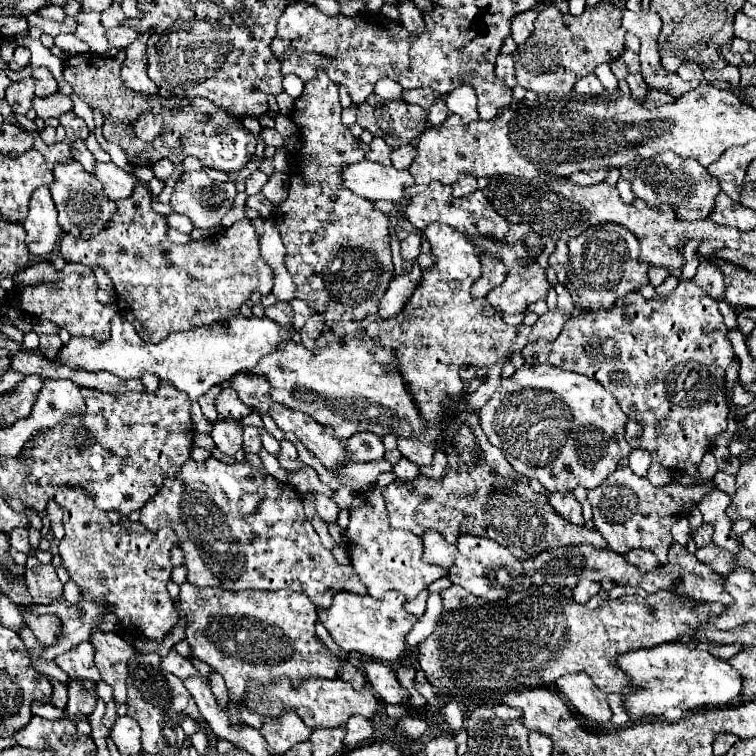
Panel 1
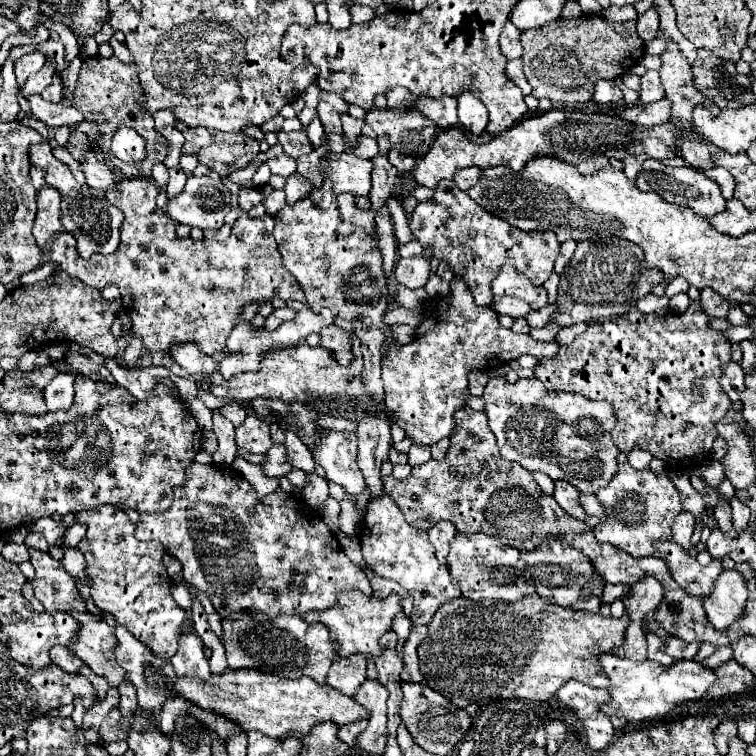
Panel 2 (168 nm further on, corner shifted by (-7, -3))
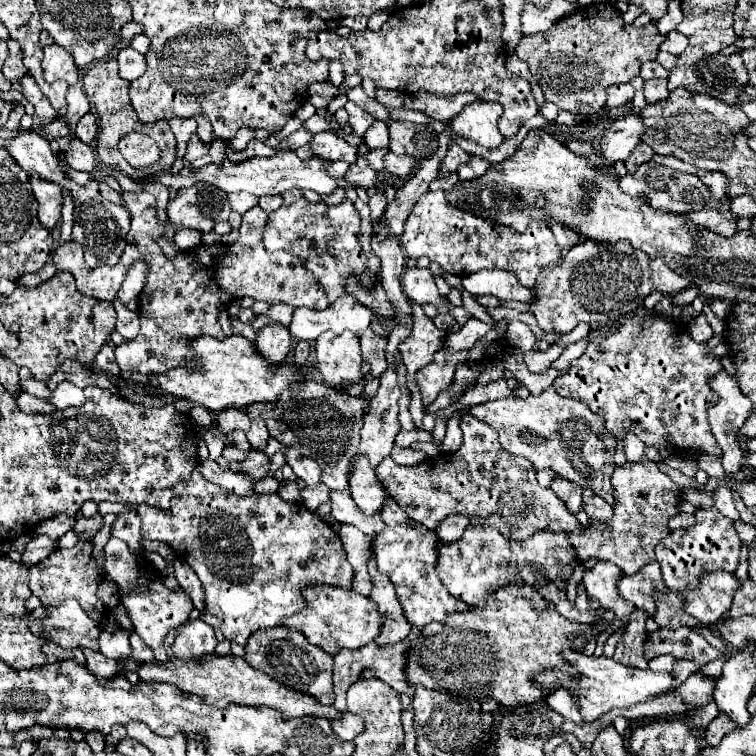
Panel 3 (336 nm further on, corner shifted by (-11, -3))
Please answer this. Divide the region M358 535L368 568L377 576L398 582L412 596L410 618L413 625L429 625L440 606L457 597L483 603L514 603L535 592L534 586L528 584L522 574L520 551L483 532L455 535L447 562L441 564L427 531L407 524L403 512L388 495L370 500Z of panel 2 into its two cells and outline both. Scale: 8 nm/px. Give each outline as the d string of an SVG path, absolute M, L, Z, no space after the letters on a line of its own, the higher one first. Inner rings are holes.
M390 496L370 500L358 535L361 553L368 568L377 576L398 582L412 596L410 618L413 625L429 625L444 602L461 597L460 586L451 579L447 565L436 559L427 531L407 524L403 512L391 501Z
M483 532L458 533L450 543L446 565L451 579L460 586L461 597L483 603L514 603L535 592L534 586L524 579L520 556L517 548L503 543L495 536Z

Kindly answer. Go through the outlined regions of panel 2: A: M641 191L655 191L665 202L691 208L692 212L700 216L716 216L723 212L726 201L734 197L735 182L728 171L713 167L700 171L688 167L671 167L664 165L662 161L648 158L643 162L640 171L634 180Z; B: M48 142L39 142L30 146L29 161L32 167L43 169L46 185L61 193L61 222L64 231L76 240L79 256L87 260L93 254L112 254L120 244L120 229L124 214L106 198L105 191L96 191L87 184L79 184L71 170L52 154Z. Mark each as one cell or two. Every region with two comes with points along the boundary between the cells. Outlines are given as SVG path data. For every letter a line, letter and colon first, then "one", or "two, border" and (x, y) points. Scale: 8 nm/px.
A: two, border (701, 170), (719, 186), (721, 194), (726, 200)
B: one

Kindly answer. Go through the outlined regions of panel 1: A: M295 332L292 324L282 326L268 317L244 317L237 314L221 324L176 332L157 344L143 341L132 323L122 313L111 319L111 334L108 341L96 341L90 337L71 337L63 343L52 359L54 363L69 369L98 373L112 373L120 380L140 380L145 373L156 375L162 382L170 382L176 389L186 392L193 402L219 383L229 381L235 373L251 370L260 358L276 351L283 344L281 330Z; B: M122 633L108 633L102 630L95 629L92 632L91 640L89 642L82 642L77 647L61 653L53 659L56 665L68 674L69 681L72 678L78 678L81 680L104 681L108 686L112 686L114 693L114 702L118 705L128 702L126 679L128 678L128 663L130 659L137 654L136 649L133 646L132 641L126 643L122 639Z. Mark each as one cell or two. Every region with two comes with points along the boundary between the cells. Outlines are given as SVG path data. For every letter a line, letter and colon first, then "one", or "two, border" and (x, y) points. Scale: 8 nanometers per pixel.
A: one
B: two, border (90, 641), (94, 649), (94, 664), (103, 679)

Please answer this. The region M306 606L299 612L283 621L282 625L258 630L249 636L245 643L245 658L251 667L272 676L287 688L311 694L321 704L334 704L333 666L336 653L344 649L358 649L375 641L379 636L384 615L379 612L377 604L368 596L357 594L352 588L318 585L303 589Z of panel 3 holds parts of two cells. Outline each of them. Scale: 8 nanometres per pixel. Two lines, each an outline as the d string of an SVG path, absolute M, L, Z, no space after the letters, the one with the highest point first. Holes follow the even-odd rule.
M331 585L309 586L303 592L305 608L284 620L282 625L303 632L310 644L323 648L335 657L339 651L362 648L379 636L384 615L372 598L361 596L352 588Z
M279 625L277 627L258 630L249 636L245 643L245 658L251 667L272 676L287 688L311 694L321 704L334 704L333 666L335 659L305 638L300 630Z

